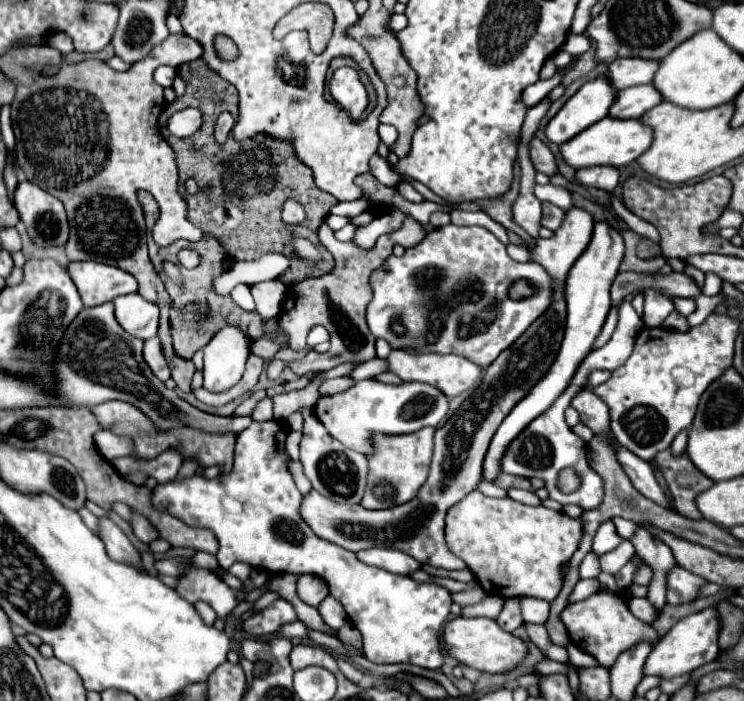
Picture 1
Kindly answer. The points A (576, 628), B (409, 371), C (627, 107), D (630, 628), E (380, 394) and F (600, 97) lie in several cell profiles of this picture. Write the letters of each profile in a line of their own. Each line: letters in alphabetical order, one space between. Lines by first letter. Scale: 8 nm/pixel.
A D
B
C
E
F

